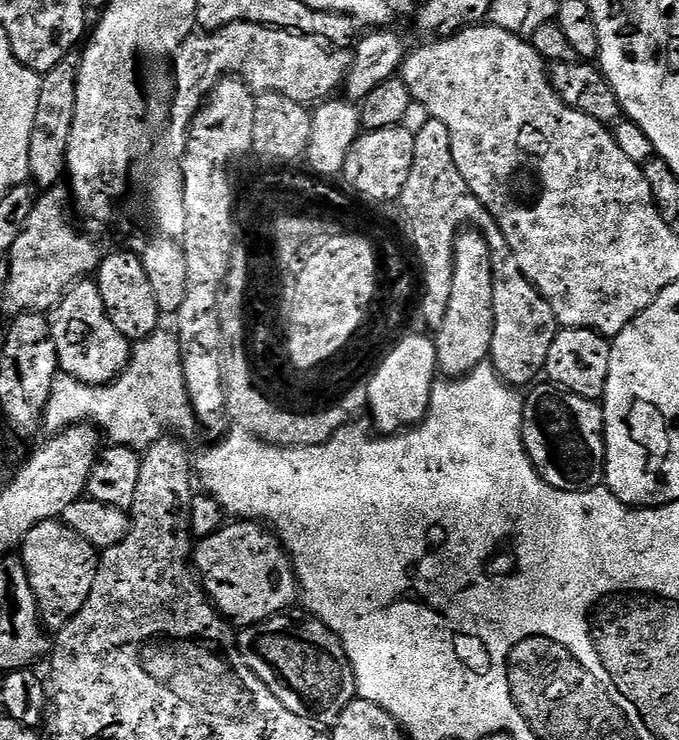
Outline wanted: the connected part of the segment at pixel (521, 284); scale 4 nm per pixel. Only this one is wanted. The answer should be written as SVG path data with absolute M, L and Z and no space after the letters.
M511 258L493 259L492 289L494 338L490 363L505 384L524 390L537 379L536 375L539 377L543 373L546 354L550 354L550 346L558 331L554 310L550 310L546 298L542 298L540 291L520 273L519 266Z

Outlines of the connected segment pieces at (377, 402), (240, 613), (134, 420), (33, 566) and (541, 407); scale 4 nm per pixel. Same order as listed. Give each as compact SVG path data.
M413 334L404 340L387 362L375 365L368 389L367 411L372 412L371 423L380 434L395 434L405 431L423 420L432 401L432 386L438 379L436 367L436 341L431 335Z
M228 522L225 523L223 528L219 528L217 532L214 534L210 534L209 536L203 537L195 545L191 563L194 565L194 571L204 589L204 593L208 596L209 600L212 601L216 606L217 612L220 613L221 616L227 618L229 621L235 622L240 626L247 626L249 624L257 624L258 622L262 622L263 620L269 620L272 616L278 616L289 611L288 608L292 603L297 603L298 600L298 585L296 582L296 571L292 568L291 559L282 547L279 539L263 523L260 522Z
M157 330L153 336L147 336L145 340L139 341L132 349L132 357L124 372L111 384L88 385L65 374L57 375L44 411L43 427L48 427L49 433L55 434L74 424L87 422L99 429L107 439L109 436L112 444L121 444L137 450L148 449L154 441L165 434L197 431L196 415L192 412L192 403L184 381L180 341L171 331L164 331Z
M59 519L47 520L34 526L24 535L18 549L30 582L30 590L40 611L40 623L45 629L59 630L86 606L90 590L94 586L98 550L86 538L70 530Z
M551 382L543 383L537 383L527 393L529 396L523 397L524 421L520 433L532 465L546 483L558 490L588 492L601 487L604 484L603 407L595 400L565 392Z

